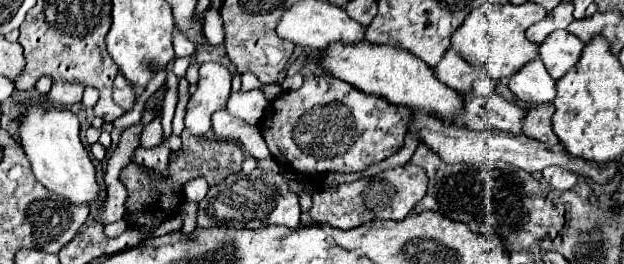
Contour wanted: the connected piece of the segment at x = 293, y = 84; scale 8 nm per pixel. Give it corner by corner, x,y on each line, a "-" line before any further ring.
296,73
292,76
287,76
283,83
281,83
281,87
283,92
290,92
297,90
303,84
303,75
301,73

